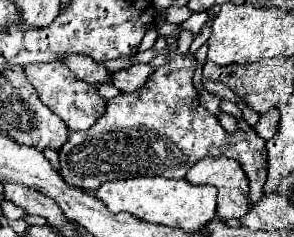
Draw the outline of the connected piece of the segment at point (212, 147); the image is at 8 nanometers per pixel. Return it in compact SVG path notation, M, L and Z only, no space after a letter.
M179 49L167 51L167 63L157 67L153 75L149 75L149 83L141 87L141 91L133 93L121 93L113 99L107 99L105 113L97 119L97 123L89 131L73 131L69 129L67 141L59 149L59 173L61 179L73 187L81 187L85 191L97 191L103 183L115 181L115 179L131 179L141 175L161 175L161 177L173 177L183 179L185 173L203 157L229 157L235 159L245 175L251 181L251 193L249 203L255 205L263 197L263 185L267 177L267 151L265 141L255 131L235 131L227 133L215 115L211 115L201 103L199 95L193 89L193 73L197 69L197 57L193 51L187 51L187 55L181 55Z

